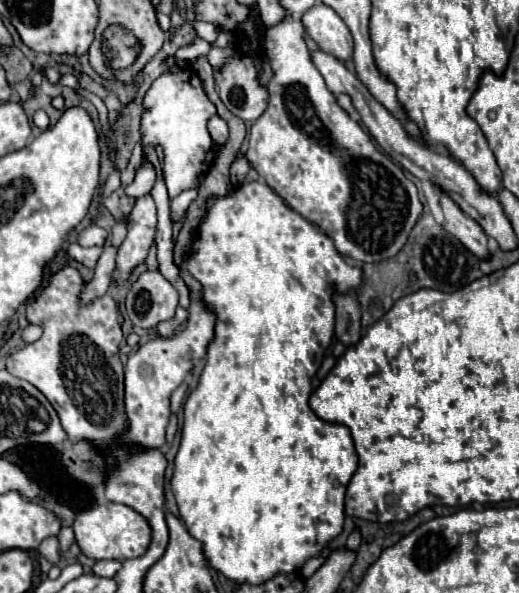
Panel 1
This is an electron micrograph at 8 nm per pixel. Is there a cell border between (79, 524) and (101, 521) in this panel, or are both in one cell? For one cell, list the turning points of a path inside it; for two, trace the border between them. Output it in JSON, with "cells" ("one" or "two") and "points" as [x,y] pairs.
{"cells":"one","points":[[89,521]]}

